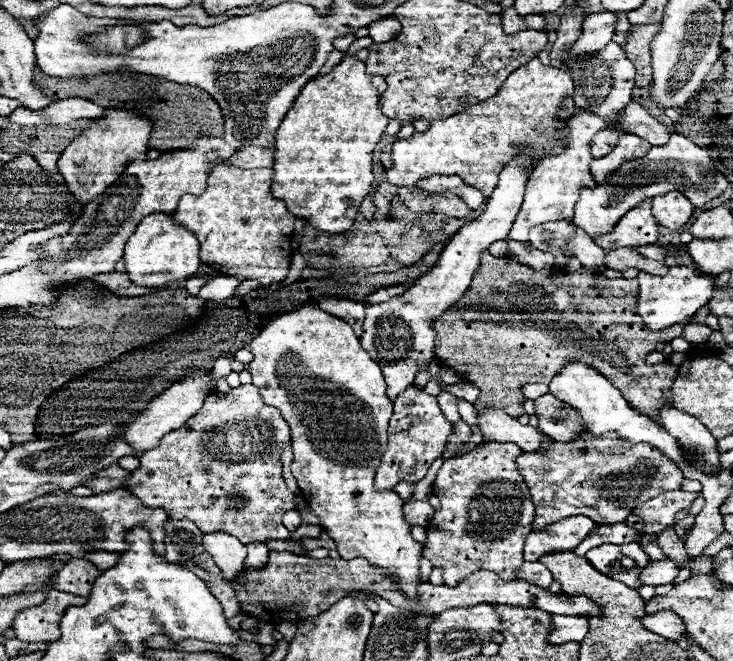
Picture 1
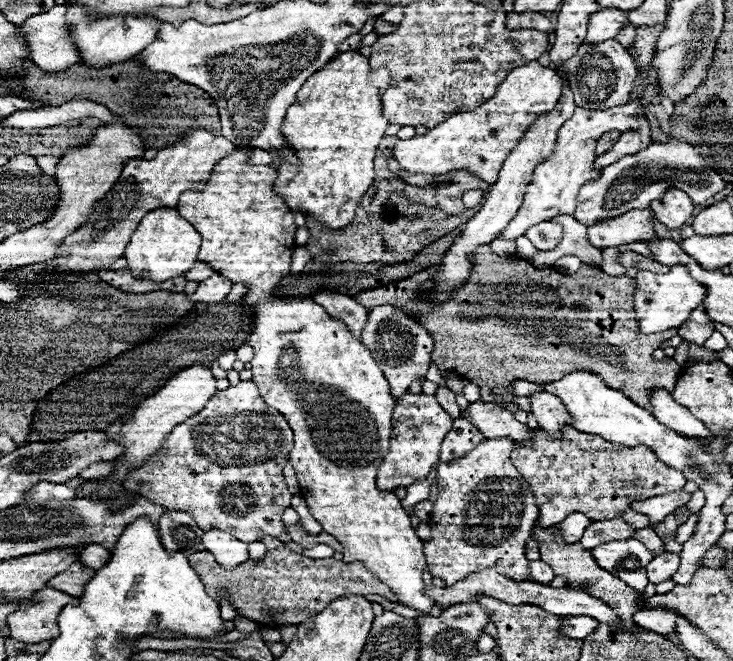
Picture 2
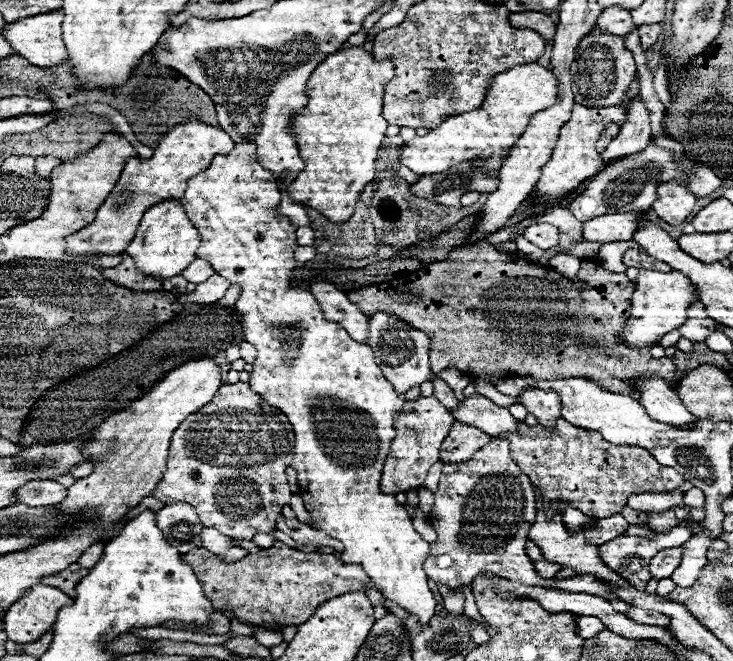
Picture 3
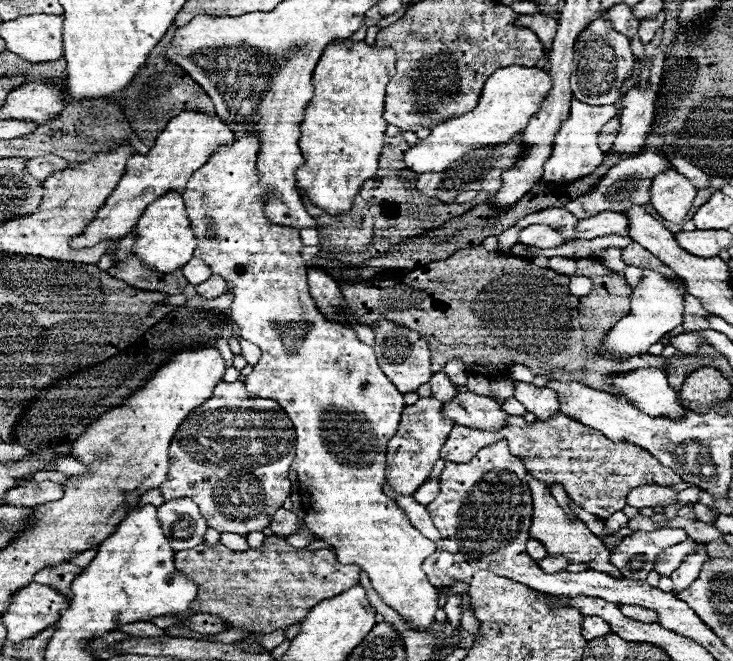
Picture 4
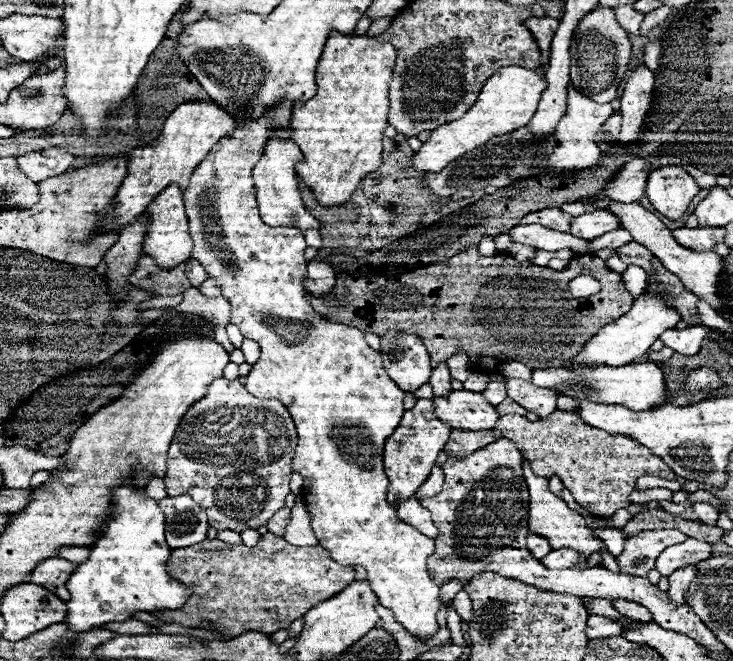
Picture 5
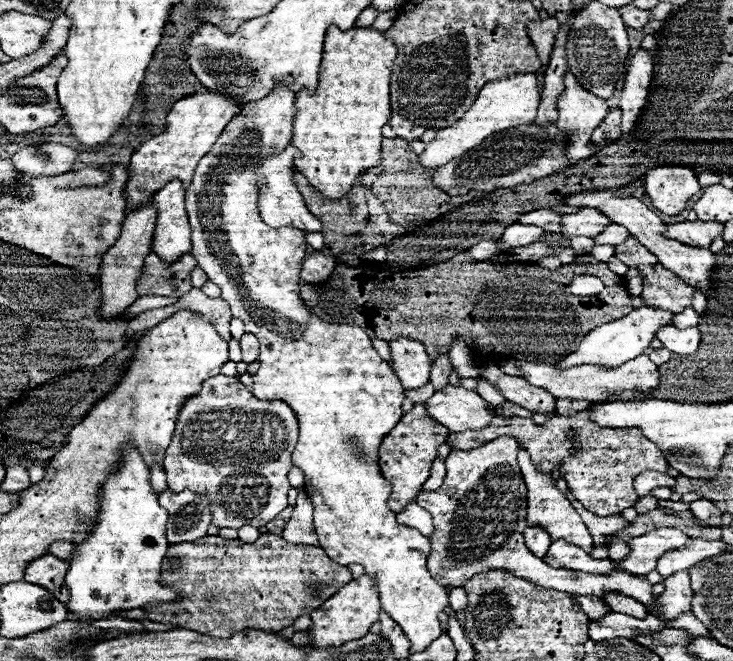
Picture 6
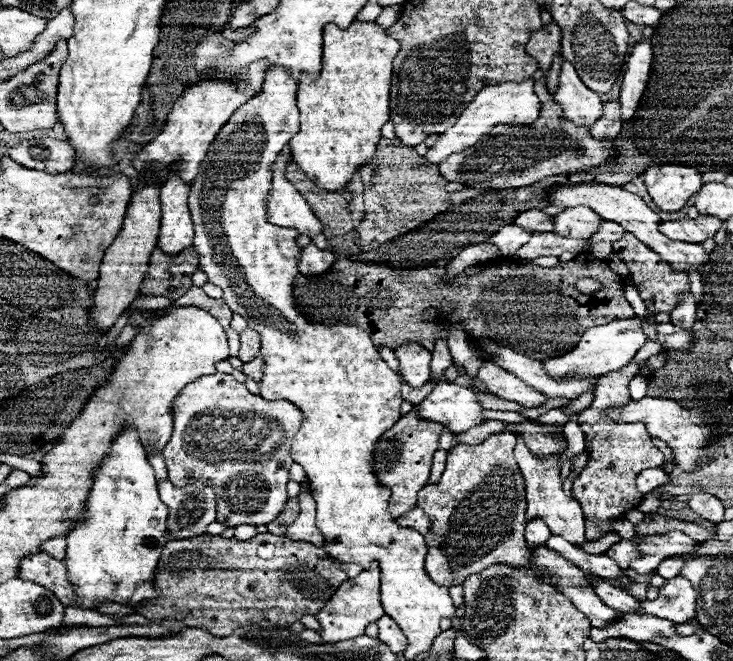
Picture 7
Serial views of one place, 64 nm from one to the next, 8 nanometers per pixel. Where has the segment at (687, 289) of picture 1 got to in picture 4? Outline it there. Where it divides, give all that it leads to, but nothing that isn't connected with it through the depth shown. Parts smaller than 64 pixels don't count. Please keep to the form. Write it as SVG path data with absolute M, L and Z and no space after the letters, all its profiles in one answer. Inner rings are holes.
M642 270L642 280L632 294L632 310L606 334L602 342L602 350L614 356L634 356L646 352L652 344L660 342L660 338L666 332L682 324L684 296L686 296L686 286L682 282L668 280L666 276L654 270Z

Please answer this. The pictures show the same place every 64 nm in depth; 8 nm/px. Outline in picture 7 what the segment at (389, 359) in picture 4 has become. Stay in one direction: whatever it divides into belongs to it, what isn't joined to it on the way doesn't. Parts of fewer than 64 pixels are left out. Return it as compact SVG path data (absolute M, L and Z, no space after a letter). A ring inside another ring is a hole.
M402 344L394 350L398 358L398 374L402 380L412 386L420 388L430 380L430 358L432 354L420 344Z

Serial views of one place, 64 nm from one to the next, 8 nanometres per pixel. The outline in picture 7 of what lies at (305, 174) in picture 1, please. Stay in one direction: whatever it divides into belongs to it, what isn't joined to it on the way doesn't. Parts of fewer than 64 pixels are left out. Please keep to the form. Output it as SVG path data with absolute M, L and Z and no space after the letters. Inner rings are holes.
M352 22L350 28L340 30L336 24L326 24L324 28L324 54L322 72L318 80L304 76L298 86L298 108L300 108L300 130L290 140L292 158L302 168L302 172L320 188L328 192L338 192L352 180L356 170L376 154L380 142L380 130L390 120L390 78L392 60L400 52L400 44L386 34L384 28L374 22Z

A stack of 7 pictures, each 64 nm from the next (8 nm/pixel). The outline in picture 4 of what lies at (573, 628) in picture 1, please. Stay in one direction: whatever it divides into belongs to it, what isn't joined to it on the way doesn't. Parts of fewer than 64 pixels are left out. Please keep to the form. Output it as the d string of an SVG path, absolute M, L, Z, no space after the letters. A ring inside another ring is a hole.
M584 616L584 622L582 622L582 636L586 640L592 640L596 636L602 636L602 634L608 634L610 632L610 626L598 618L598 616Z

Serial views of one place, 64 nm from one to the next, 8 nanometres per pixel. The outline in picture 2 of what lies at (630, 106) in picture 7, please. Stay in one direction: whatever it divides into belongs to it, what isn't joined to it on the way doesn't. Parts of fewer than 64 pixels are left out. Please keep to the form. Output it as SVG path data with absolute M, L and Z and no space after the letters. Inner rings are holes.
M642 118L642 120L640 120L640 130L638 130L638 132L634 132L634 130L622 132L622 136L620 136L618 142L612 146L612 150L608 150L606 154L602 154L602 156L598 156L598 158L594 160L594 168L602 172L606 166L616 164L622 156L638 154L640 150L648 148L650 144L652 144L652 140L650 140L650 126L648 126L648 120Z

